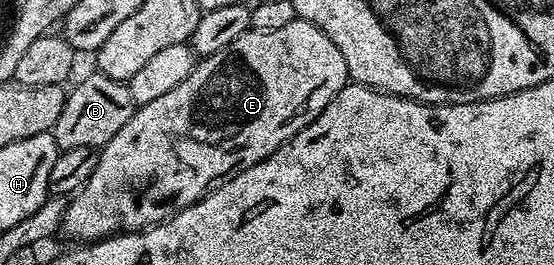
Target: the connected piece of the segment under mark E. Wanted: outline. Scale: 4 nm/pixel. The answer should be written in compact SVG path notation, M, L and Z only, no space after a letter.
M297 17L281 29L249 29L241 33L225 49L200 58L181 85L169 89L157 101L136 106L129 121L99 151L93 177L70 196L63 214L62 234L75 239L71 241L94 241L164 223L202 199L224 179L269 158L298 131L308 127L348 82L341 49L309 21Z

